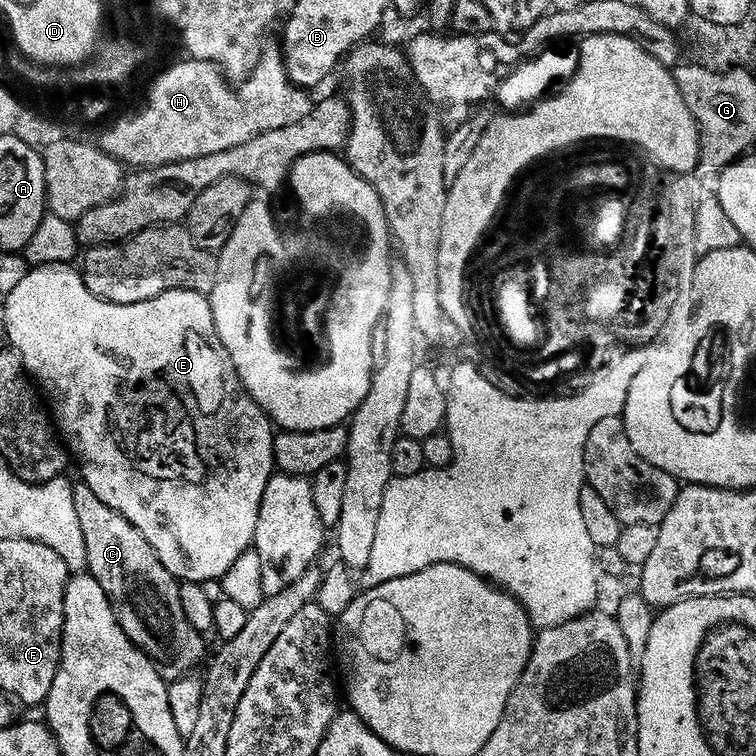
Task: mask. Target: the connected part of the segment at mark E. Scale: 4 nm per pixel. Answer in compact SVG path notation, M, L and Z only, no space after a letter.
M41 264L33 267L27 274L26 278L14 286L12 292L7 293L6 299L3 301L6 306L6 330L8 331L8 344L18 354L22 354L22 362L26 366L28 375L38 385L39 391L46 397L47 407L50 409L50 415L58 429L59 435L62 437L63 443L66 445L69 453L73 457L80 459L80 468L84 471L82 476L83 483L87 484L90 490L94 490L94 494L98 494L98 498L102 498L102 502L106 502L106 506L110 506L110 510L114 510L118 514L122 514L136 527L142 534L142 538L146 538L146 542L150 542L150 546L154 546L154 554L158 554L158 558L162 562L162 566L166 566L166 570L170 570L170 574L176 577L177 581L187 582L189 584L207 585L208 580L223 581L224 575L227 574L234 566L234 562L238 562L238 558L242 558L242 554L249 551L253 547L256 538L256 527L258 526L258 518L260 517L260 507L262 506L262 494L266 494L266 486L270 483L276 468L276 459L274 458L274 425L268 418L268 413L262 411L256 405L256 400L249 392L244 389L240 383L240 375L234 366L234 362L230 358L230 354L226 350L226 346L222 346L222 338L218 338L218 330L214 322L214 314L212 313L212 301L203 292L191 292L190 290L174 290L162 294L153 300L146 302L138 302L137 304L111 304L102 298L98 298L94 294L90 294L90 290L86 286L83 275L79 271L75 272L75 267L67 264Z

